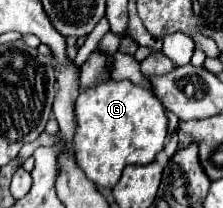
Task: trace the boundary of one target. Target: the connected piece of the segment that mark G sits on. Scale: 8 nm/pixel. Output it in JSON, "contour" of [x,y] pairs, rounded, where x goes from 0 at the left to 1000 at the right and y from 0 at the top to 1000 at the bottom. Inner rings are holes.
{"contour":[[[480,385],[381,423],[336,481],[336,769],[426,885],[507,904],[561,798],[668,788],[749,673],[749,558],[695,452],[578,385]]]}

